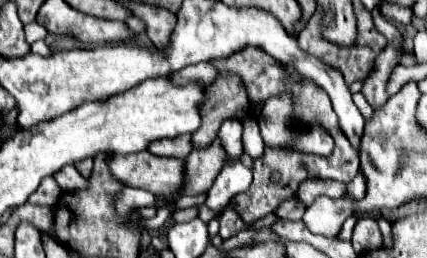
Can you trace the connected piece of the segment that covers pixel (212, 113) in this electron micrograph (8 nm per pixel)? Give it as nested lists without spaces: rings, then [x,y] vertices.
[[[229,73],[217,75],[217,79],[207,87],[207,97],[199,107],[201,127],[191,133],[191,143],[195,149],[207,147],[215,137],[223,119],[241,117],[249,111],[247,93],[239,81],[239,77],[231,77]]]

